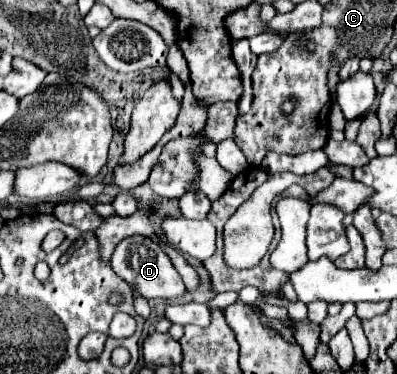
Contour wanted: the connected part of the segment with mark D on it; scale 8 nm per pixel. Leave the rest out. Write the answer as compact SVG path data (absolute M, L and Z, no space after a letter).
M130 236L122 240L112 256L112 270L144 298L180 298L186 292L184 282L174 270L170 258L162 252L158 242L146 236Z

